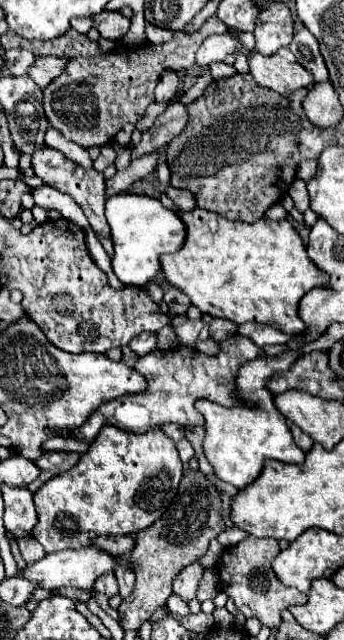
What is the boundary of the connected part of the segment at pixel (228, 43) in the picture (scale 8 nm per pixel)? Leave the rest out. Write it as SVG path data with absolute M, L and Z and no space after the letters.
M229 34L209 36L209 38L199 46L195 64L207 68L207 66L211 66L213 62L221 62L227 54L235 54L237 50L241 50L245 56L249 54L249 52L247 52L237 40L233 40Z

